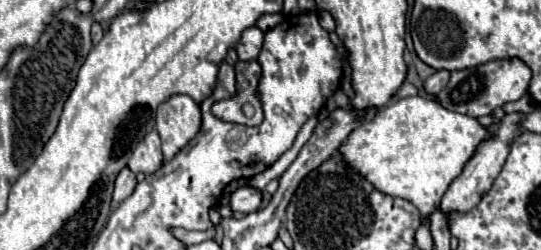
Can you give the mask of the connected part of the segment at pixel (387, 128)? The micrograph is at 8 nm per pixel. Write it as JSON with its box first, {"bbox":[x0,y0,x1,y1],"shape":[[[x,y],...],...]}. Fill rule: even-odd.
{"bbox":[337,96,489,218],"shape":[[[411,96],[411,98],[403,98],[399,102],[387,104],[375,116],[361,122],[345,138],[345,142],[337,148],[337,152],[341,154],[343,162],[351,170],[355,170],[363,178],[367,178],[379,192],[409,200],[411,204],[415,204],[419,208],[421,218],[429,218],[429,214],[435,210],[435,206],[439,206],[441,196],[445,194],[451,180],[461,174],[463,166],[473,156],[477,144],[485,138],[489,138],[489,132],[475,118],[447,110],[431,98]]]}

